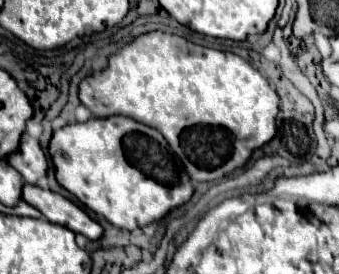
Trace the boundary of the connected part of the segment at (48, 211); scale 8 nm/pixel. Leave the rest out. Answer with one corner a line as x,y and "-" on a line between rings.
25,185
23,189
23,201
37,207
51,223
63,225
75,233
81,233
89,239
101,237
101,225
95,223
83,209
79,209
75,203
65,199
63,195
41,189
37,185

